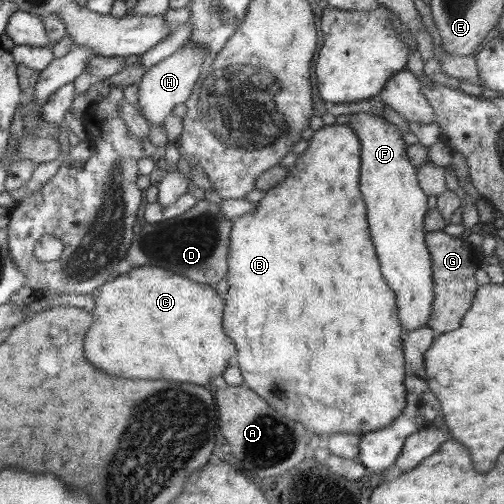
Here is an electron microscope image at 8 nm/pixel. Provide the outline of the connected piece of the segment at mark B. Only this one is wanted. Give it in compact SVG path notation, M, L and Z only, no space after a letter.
M347 124L325 125L313 131L307 141L307 148L297 157L293 165L286 167L285 176L265 195L255 202L254 207L239 218L232 220L228 234L227 259L227 294L223 306L223 332L231 338L237 352L237 362L245 387L252 390L265 404L275 409L288 419L301 423L314 435L323 433L332 435L346 432L362 435L387 426L405 408L404 356L401 336L403 330L397 320L395 296L385 280L379 274L379 264L369 240L366 220L366 206L359 194L360 144L355 133Z

